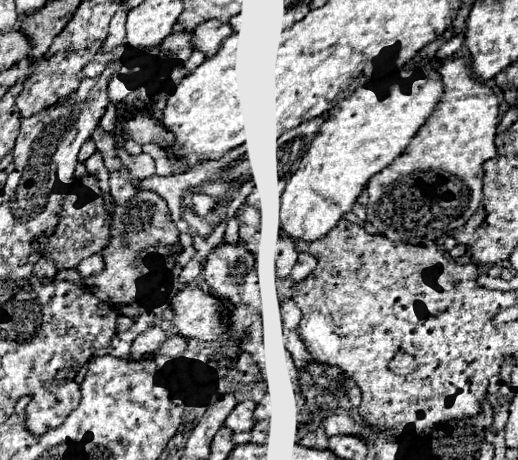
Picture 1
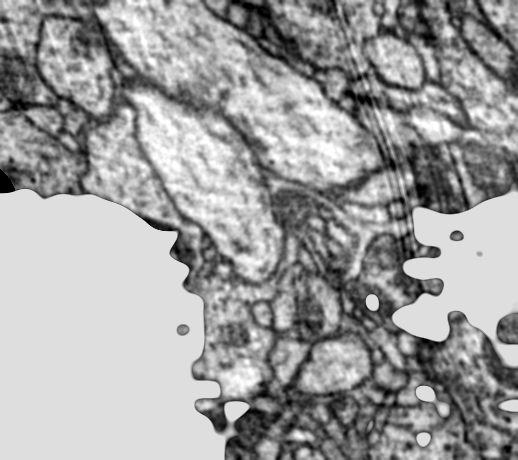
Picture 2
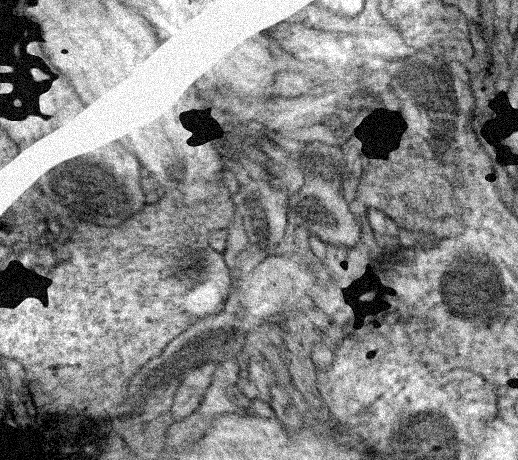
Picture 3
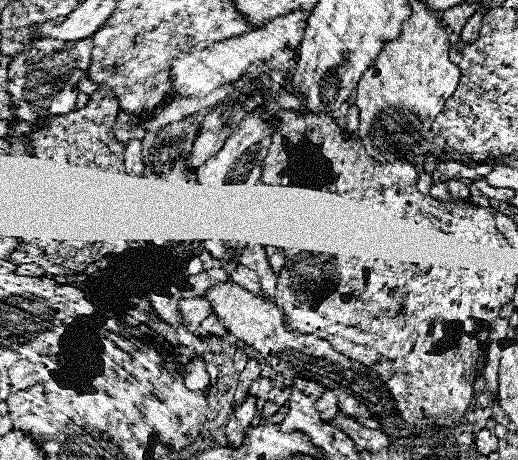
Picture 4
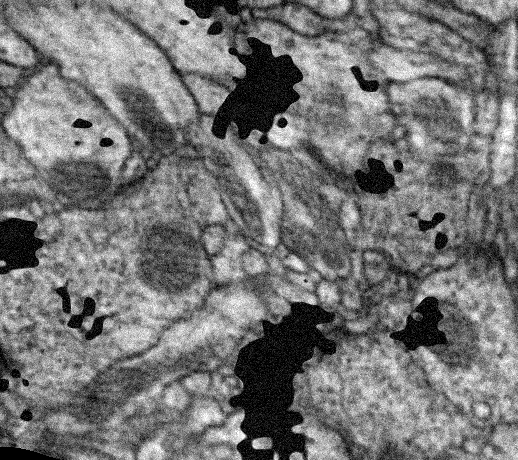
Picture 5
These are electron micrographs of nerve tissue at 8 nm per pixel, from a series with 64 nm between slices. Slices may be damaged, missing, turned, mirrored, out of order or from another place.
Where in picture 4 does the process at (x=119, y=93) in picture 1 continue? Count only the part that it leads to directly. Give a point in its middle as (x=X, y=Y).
(x=88, y=17)

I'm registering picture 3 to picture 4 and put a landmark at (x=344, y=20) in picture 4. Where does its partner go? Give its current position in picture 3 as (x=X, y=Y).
(x=125, y=52)

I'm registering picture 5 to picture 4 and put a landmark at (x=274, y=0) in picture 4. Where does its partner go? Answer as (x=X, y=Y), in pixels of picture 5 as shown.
(x=221, y=70)

